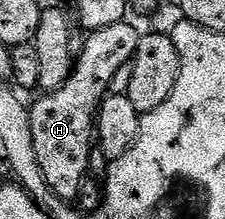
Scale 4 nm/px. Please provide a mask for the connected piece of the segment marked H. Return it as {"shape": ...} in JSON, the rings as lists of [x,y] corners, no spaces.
{"shape":[[[129,21],[120,24],[108,24],[108,28],[100,28],[99,30],[91,30],[85,35],[86,43],[77,51],[74,59],[74,68],[70,75],[66,78],[66,83],[59,90],[51,90],[43,93],[42,98],[38,98],[34,102],[34,107],[29,107],[28,124],[32,128],[32,148],[36,148],[36,160],[40,164],[40,172],[44,176],[44,180],[48,184],[48,188],[52,188],[52,192],[56,192],[56,196],[60,196],[66,203],[73,203],[74,197],[82,190],[82,185],[86,182],[86,173],[90,170],[90,149],[93,151],[96,146],[96,119],[98,110],[102,106],[102,101],[106,95],[111,93],[114,77],[118,73],[125,71],[130,63],[134,60],[136,52],[136,44],[140,37],[140,30],[130,26]]]}

